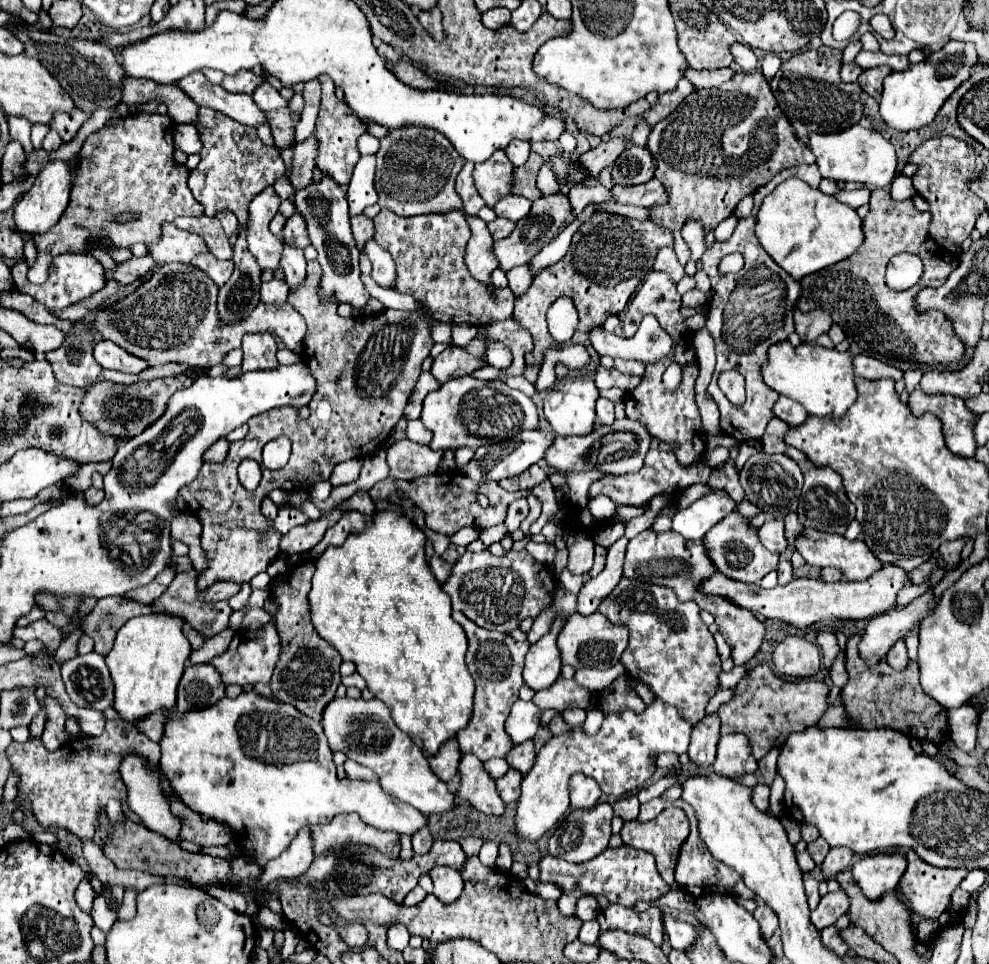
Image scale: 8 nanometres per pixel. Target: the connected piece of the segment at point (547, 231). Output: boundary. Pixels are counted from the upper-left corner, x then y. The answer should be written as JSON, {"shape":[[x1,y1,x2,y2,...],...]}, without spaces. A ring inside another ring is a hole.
{"shape":[[559,192,559,194,551,194,551,196,543,196,543,198,535,200,529,216,517,222,511,236,495,242,495,256,499,260,501,270,511,270,513,266,531,262,531,258,537,252,541,252,541,248,545,248,555,236,559,236,563,232,563,228,571,222,573,222,573,208,571,208,571,202,565,194]]}

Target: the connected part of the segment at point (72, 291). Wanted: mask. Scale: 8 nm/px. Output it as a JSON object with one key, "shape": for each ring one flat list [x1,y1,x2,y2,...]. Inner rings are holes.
{"shape":[[63,254,63,256,57,256,55,264,51,264,51,278,45,284,41,284,41,286,35,286,35,284,31,284,27,280,25,260,19,260,13,266,11,274,13,274,13,280,15,280,15,288,19,292,25,292,25,294,33,296,41,304,45,304,49,310,63,310,67,306,79,304,85,298,89,298,91,294,99,292,107,284,105,268,101,266,101,262,97,258,93,258,93,256,83,256,83,254]]}

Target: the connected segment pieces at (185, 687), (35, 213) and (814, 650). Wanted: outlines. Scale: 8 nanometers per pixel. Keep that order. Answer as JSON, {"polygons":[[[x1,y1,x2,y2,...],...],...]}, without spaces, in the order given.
{"polygons":[[[193,664,185,668,185,674,177,688,177,710,207,708,225,696,225,686,219,680,219,672,211,664]],[[47,162,45,168,37,174,33,188,27,194,23,194,13,208,15,210,13,220,19,228,19,232,35,236,35,234,43,234,43,232,51,230,59,222,63,210,69,204,69,192,71,192,71,178,69,178,67,164,65,162]],[[787,636,775,648,773,664,779,674,795,678,813,678,821,668,821,648,805,638]]]}

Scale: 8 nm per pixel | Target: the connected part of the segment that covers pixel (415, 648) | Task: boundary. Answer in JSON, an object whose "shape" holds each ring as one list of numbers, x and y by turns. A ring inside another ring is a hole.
{"shape":[[383,510,375,512,375,522,371,528,365,528,361,534,351,534,341,546,329,546,319,558,317,558,317,570,313,574,313,588,309,592,309,604,311,604,311,618,313,626,323,636,331,646,341,654,343,660,351,660,357,664,357,672,365,678,367,688,373,692,375,698,379,698,387,708,391,708,391,716,395,724,409,736,419,736,423,740,423,748,429,754,437,754,443,742,451,740,457,736,459,730,463,730,475,708,475,682,467,670,465,664,465,654,467,654,467,636,463,628,451,618,451,600,449,596,441,590,441,584,435,580,427,560,425,560,425,534,415,528,403,514,393,512,393,510]]}

